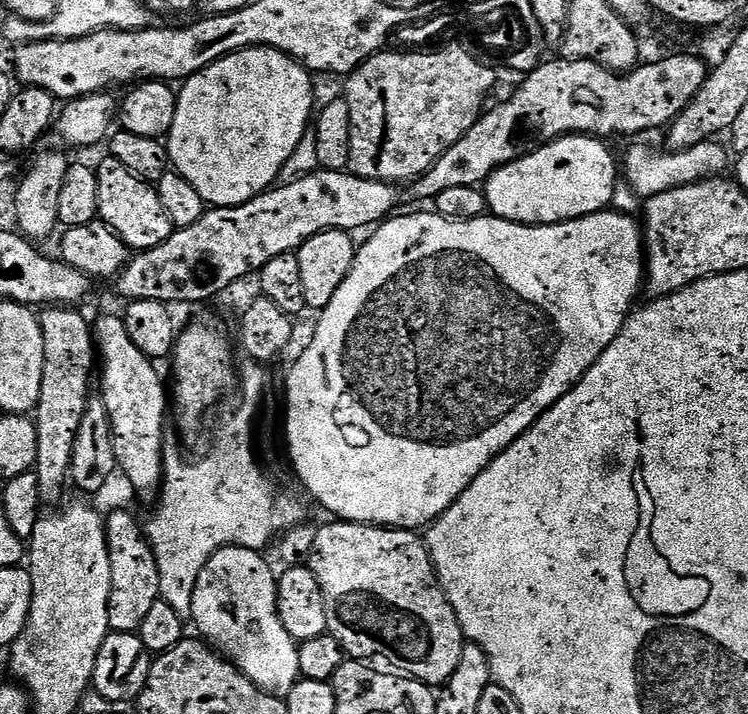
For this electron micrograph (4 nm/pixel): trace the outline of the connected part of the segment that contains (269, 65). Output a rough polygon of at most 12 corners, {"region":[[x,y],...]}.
{"region":[[244,48],[183,81],[171,167],[205,205],[267,192],[314,116],[309,69]]}

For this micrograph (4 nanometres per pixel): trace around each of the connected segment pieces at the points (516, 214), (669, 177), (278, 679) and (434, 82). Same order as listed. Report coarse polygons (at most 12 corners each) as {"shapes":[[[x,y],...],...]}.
{"shapes":[[[562,136],[493,172],[491,215],[561,224],[603,212],[618,160]],[[705,142],[687,152],[636,144],[622,176],[641,200],[715,180],[729,149]],[[220,548],[191,623],[271,696],[301,679],[297,641],[256,580],[255,548]],[[381,50],[347,77],[353,176],[411,182],[476,125],[497,69]]]}

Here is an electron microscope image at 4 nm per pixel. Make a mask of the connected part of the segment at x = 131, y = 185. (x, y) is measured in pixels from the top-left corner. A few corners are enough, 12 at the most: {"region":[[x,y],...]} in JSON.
{"region":[[105,155],[99,219],[129,249],[153,248],[174,226],[153,185]]}

